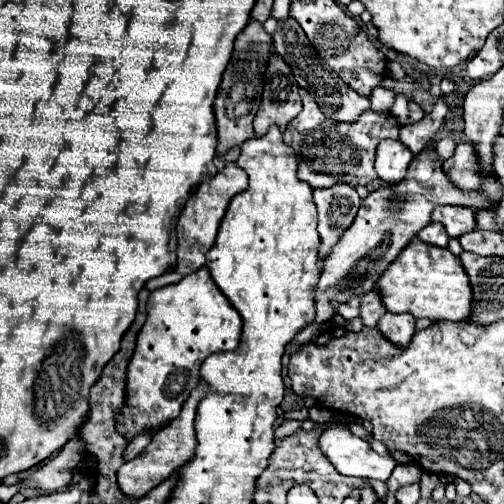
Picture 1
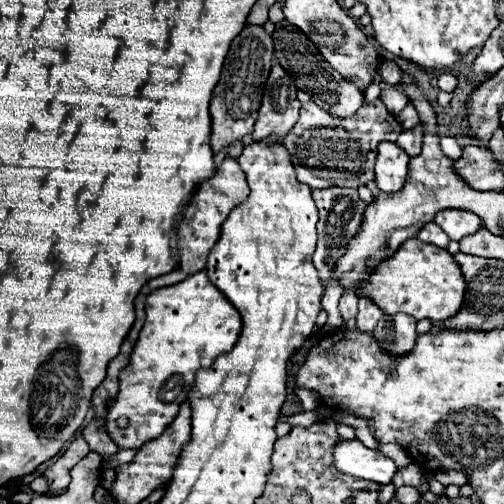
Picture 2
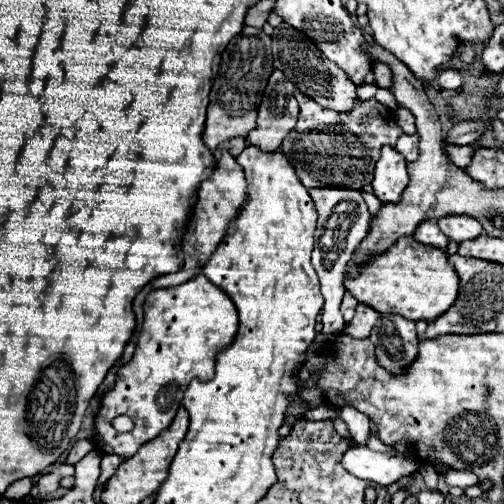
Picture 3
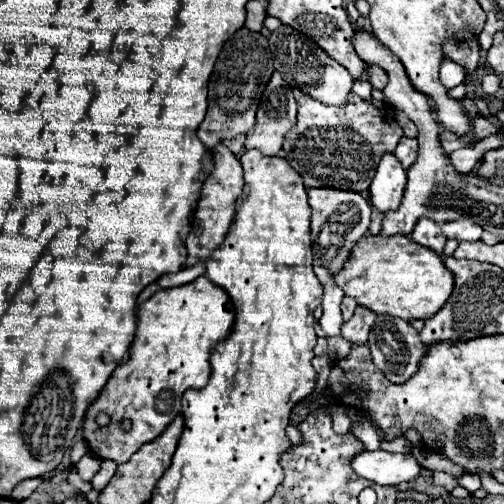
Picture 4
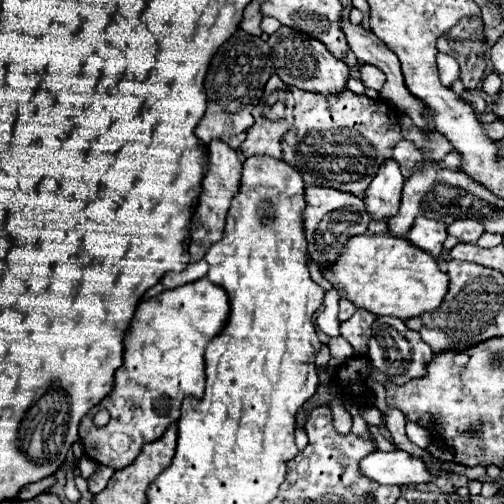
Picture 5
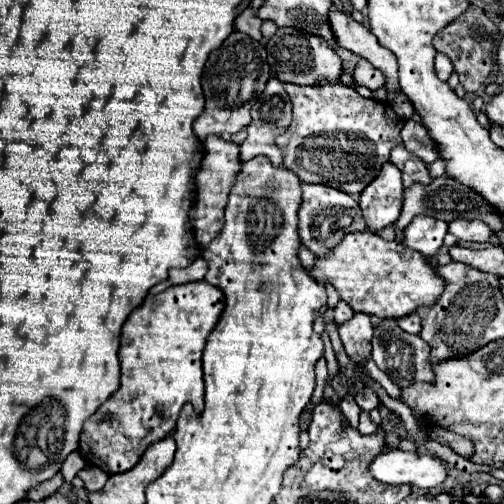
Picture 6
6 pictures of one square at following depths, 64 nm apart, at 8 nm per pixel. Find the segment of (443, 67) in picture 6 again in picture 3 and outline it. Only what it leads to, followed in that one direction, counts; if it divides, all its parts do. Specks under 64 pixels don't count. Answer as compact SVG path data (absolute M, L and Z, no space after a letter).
M444 70L444 72L438 76L438 84L440 84L440 88L444 88L444 90L458 90L460 84L462 84L462 76L460 76L460 72L456 72L456 70Z

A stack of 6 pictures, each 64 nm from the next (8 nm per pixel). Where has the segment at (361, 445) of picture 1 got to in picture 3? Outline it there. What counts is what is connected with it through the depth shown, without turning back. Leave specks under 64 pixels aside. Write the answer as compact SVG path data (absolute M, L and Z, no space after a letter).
M352 444L344 454L342 454L342 466L354 474L356 478L376 482L380 486L390 486L400 476L414 474L418 470L418 460L408 456L390 456L382 452L374 452L368 446Z

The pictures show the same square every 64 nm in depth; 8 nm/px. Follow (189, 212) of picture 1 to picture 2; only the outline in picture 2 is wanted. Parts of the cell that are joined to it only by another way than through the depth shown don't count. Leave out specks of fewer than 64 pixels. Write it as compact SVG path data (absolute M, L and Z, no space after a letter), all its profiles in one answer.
M226 158L222 162L222 166L216 170L216 174L210 180L204 180L204 184L200 184L198 192L194 194L194 198L190 200L184 220L180 222L178 228L178 250L180 250L180 270L184 274L196 274L198 270L202 270L206 266L206 258L208 252L212 250L212 246L218 240L220 234L220 226L226 220L230 208L234 208L236 204L240 204L240 200L244 200L248 196L248 184L246 184L246 174L242 172L240 164L234 158Z

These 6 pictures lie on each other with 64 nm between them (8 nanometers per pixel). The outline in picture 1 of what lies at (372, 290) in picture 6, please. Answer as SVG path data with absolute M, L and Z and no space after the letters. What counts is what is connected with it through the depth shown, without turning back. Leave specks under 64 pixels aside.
M418 238L396 256L376 286L382 292L386 310L394 314L408 312L414 318L428 318L432 322L466 322L472 316L472 286L458 256L448 248L430 246Z

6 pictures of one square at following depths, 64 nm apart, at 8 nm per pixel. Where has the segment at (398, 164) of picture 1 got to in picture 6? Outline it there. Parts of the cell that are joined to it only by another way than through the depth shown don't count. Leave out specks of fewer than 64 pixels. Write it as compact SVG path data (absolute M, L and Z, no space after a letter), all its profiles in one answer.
M386 162L380 174L360 194L360 208L372 232L390 226L398 220L402 208L402 176L400 170Z

